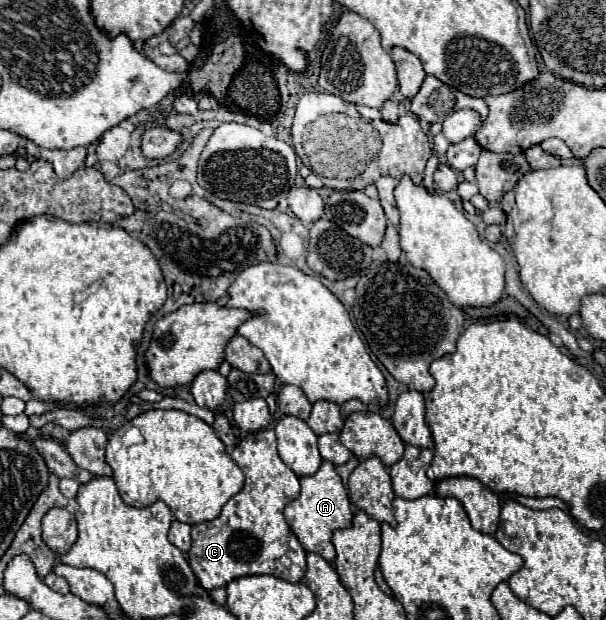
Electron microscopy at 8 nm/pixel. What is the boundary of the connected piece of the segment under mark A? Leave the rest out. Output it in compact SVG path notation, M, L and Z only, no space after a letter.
M326 461L322 463L322 467L318 469L316 475L300 477L300 485L302 485L302 491L292 503L286 505L284 517L308 553L316 553L316 555L324 557L328 563L332 563L336 559L336 549L332 545L332 533L336 529L350 527L352 517L354 517L354 513L350 509L348 493L342 485L342 479L336 473L334 465L326 463Z

